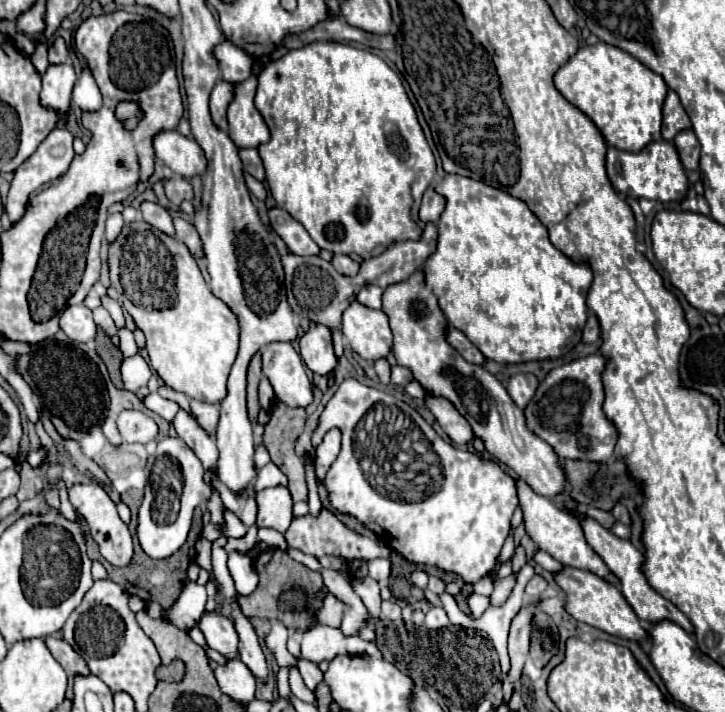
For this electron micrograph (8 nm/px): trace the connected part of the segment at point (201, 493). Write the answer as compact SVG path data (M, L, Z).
M164 438L156 446L156 462L150 476L152 492L142 500L138 510L136 534L142 550L150 558L168 558L184 542L190 530L192 512L198 504L206 502L212 494L212 488L204 482L204 466L192 448L180 438Z

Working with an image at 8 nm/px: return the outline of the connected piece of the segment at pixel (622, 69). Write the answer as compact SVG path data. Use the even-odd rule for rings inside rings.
M598 42L594 46L582 46L556 74L554 74L554 86L556 90L580 112L584 112L594 126L600 130L608 146L614 146L618 150L630 150L640 152L646 144L662 140L660 126L662 126L662 104L666 98L666 82L652 70L648 70L642 62L632 58L628 52L610 46L606 42Z

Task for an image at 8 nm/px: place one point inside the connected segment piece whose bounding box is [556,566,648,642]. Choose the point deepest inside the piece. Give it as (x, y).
(589, 599)

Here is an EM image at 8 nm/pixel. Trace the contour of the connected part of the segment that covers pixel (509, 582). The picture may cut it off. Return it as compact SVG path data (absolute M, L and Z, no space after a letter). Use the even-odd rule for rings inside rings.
M508 576L508 578L504 578L502 582L498 582L498 584L494 584L494 592L490 594L490 606L500 606L506 598L508 598L508 594L510 594L510 590L512 590L512 586L514 586L514 582L516 582L516 576Z

